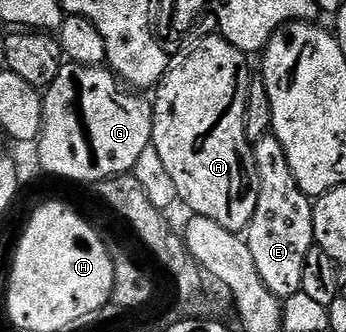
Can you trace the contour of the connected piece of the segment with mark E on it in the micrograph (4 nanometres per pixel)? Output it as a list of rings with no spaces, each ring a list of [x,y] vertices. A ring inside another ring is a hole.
[[[268,133],[258,138],[254,153],[258,167],[259,199],[253,222],[247,230],[249,250],[260,278],[277,298],[284,299],[301,292],[307,251],[315,245],[315,209],[310,198],[298,186],[276,136]]]

